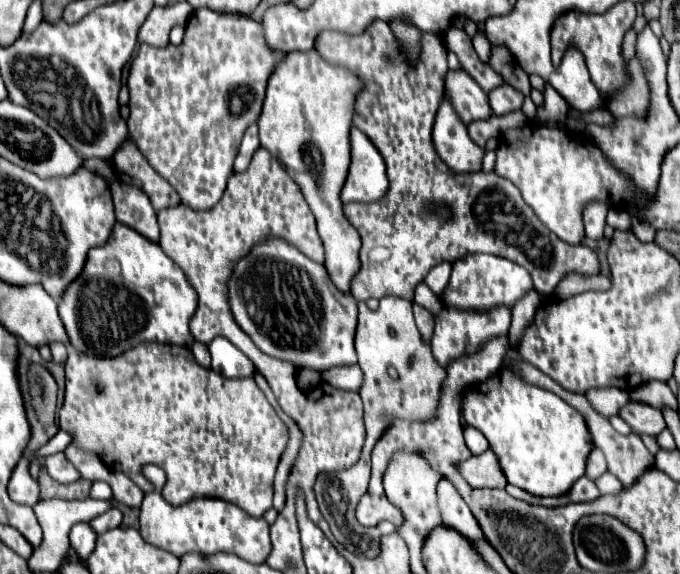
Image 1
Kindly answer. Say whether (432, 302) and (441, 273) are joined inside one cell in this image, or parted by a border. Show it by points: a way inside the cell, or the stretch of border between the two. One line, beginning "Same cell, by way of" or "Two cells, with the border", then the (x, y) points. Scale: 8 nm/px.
Two cells, with the border (424, 281), (430, 287), (430, 290), (433, 290), (434, 294), (437, 294), (440, 297)

